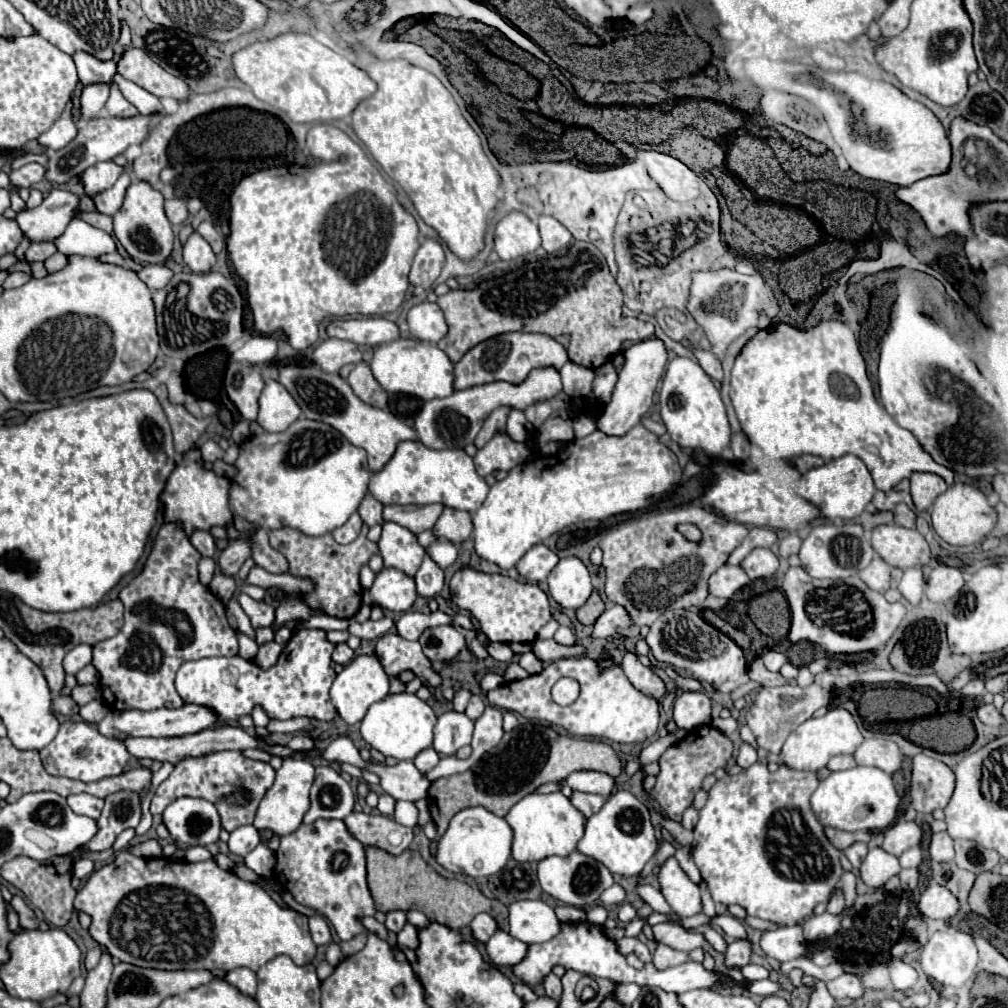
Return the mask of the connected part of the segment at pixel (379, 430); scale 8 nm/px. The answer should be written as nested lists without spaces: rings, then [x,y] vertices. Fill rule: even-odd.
[[[287,365],[279,367],[279,383],[291,393],[291,397],[297,401],[307,419],[323,421],[335,427],[351,445],[365,449],[369,457],[369,469],[373,473],[381,471],[389,463],[401,441],[417,441],[415,429],[407,427],[403,417],[397,417],[387,409],[377,409],[363,403],[361,399],[357,399],[349,383],[341,379],[337,373],[333,375],[325,373],[315,365],[313,367]]]

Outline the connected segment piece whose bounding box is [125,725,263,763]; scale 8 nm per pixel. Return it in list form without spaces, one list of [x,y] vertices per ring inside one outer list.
[[[215,725],[213,729],[205,729],[199,731],[195,735],[187,735],[187,737],[139,737],[139,739],[127,739],[125,741],[129,753],[137,759],[141,757],[149,757],[149,759],[157,759],[157,761],[169,761],[169,763],[177,763],[185,757],[201,757],[207,753],[215,753],[215,751],[225,751],[225,749],[249,749],[249,747],[261,747],[263,743],[259,743],[255,737],[251,737],[249,733],[245,733],[241,727],[231,727],[231,725]]]

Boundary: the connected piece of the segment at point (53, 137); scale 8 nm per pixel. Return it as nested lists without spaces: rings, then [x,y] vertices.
[[[69,101],[67,109],[57,119],[57,123],[49,131],[39,135],[37,143],[45,149],[55,149],[57,151],[61,147],[67,147],[75,137],[77,137],[77,125],[75,125],[75,119],[73,119],[73,105]]]

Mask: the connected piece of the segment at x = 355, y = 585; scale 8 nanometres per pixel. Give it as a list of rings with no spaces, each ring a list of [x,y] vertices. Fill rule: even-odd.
[[[363,525],[361,535],[353,543],[339,545],[331,533],[321,535],[321,537],[307,537],[295,529],[283,527],[277,531],[271,531],[269,541],[271,541],[273,549],[277,549],[279,553],[285,555],[291,575],[311,579],[313,591],[309,595],[301,597],[303,603],[307,603],[307,607],[321,609],[325,615],[331,615],[331,617],[351,619],[363,605],[361,603],[363,587],[359,583],[359,571],[379,551],[377,545],[359,545],[361,539],[367,541],[367,531],[369,531],[369,527]]]

